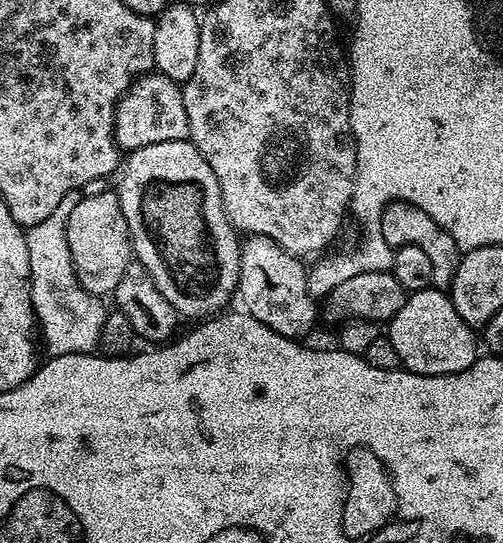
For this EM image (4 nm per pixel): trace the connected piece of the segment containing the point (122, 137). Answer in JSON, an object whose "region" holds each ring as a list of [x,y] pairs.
{"region":[[[151,71],[135,80],[118,101],[114,112],[114,142],[119,150],[143,149],[152,143],[172,143],[189,138],[188,111],[184,111],[184,99],[179,82]]]}

